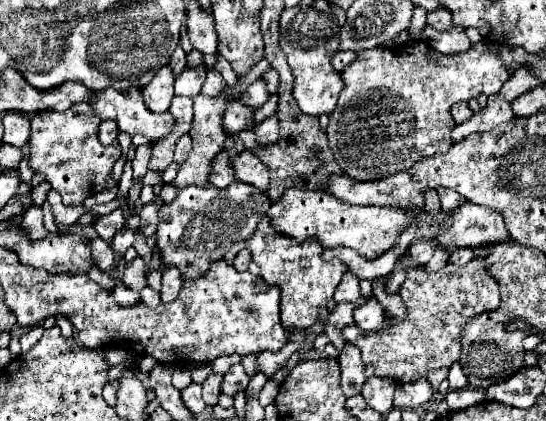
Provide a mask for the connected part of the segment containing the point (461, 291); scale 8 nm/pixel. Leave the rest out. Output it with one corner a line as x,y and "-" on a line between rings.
474,257
468,265
448,263
444,269
440,269
436,273
428,273
424,269
424,265
408,267
406,279
394,295
398,295
406,305
406,317
402,321
384,311
382,329
362,331
358,327
346,327
344,341
350,341
360,349
362,363
372,365
376,377
388,377
388,379
394,379
396,383
412,383
418,377
426,377
432,383
434,391
438,391
438,385
448,377
450,365
454,361
458,361
458,357
460,357
460,347
462,347
460,345
460,333
462,333
464,325
470,319
474,319
476,315
496,311
500,307
500,301
502,301
500,285
490,275
490,271
486,267
486,257

